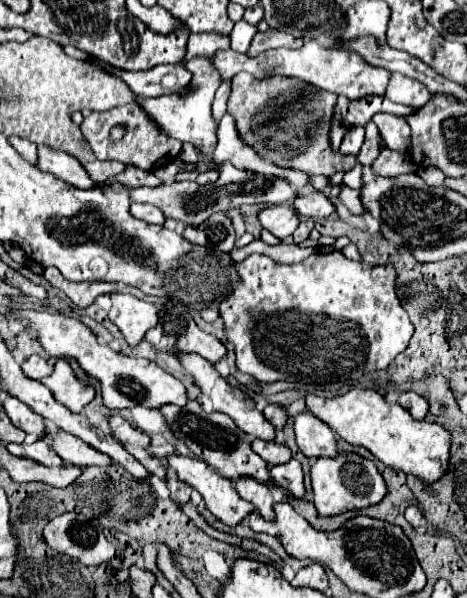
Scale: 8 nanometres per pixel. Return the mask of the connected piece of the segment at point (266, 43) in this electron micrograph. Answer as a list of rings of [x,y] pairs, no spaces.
[[[266,30],[266,32],[256,32],[252,44],[250,44],[250,50],[246,52],[248,56],[256,56],[256,54],[262,54],[266,50],[272,50],[272,48],[300,48],[302,46],[302,40],[286,34],[286,32],[280,32],[280,30]]]

